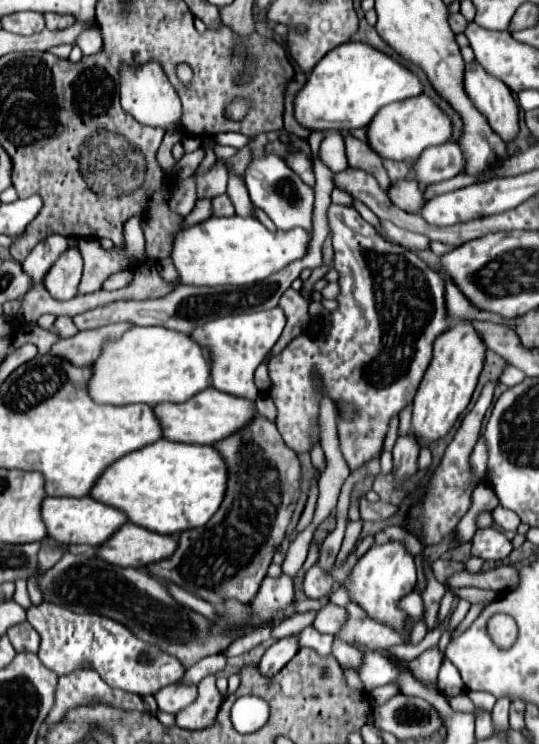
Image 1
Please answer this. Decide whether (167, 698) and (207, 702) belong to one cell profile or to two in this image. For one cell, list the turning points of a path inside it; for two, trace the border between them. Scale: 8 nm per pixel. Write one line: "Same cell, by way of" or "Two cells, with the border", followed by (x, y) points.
Two cells, with the border (175, 715), (181, 712), (181, 710), (187, 708), (187, 706), (193, 704), (193, 702), (197, 701), (197, 685)

